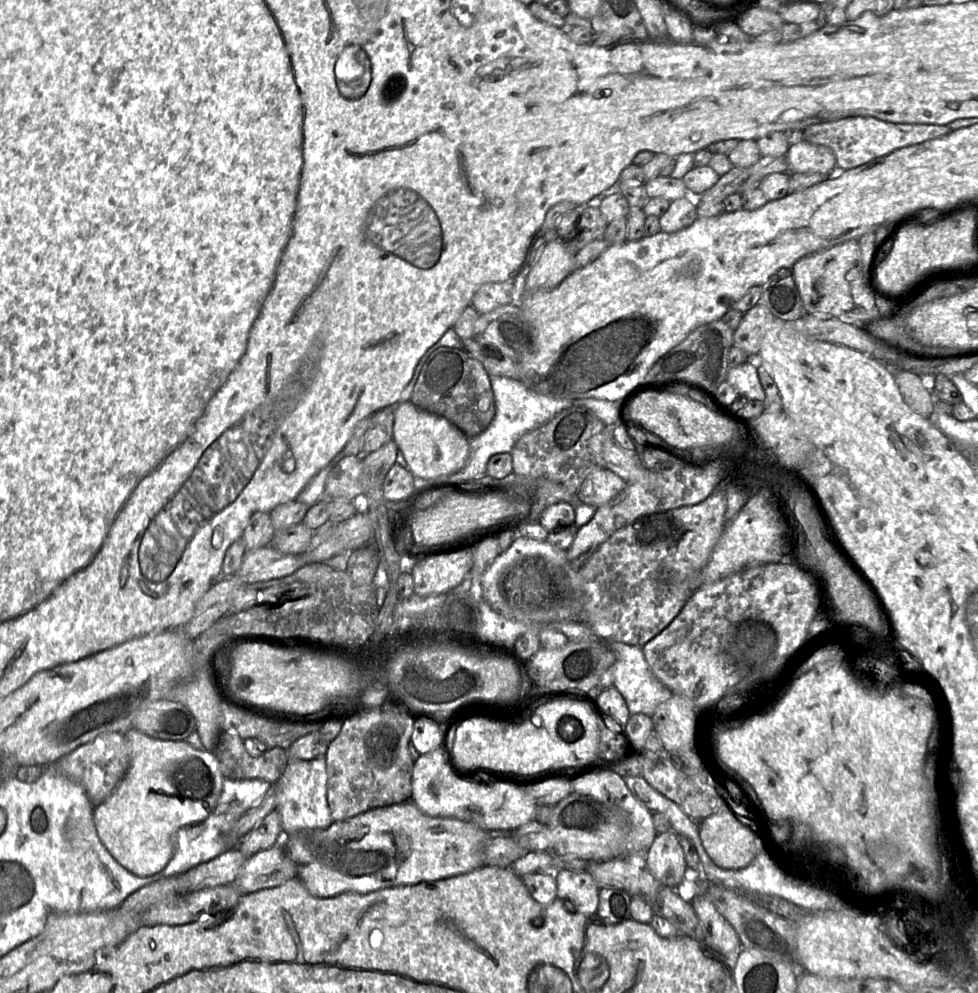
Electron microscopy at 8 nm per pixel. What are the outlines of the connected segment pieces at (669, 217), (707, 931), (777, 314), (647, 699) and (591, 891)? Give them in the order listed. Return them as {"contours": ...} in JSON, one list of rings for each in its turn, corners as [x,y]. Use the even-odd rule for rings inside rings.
{"contours":[[[[687,196],[674,200],[667,211],[659,217],[660,231],[678,232],[692,225],[697,218],[696,197]]],[[[697,895],[691,905],[703,928],[703,941],[720,952],[734,969],[736,957],[743,949],[734,928],[706,896]]],[[[781,268],[774,273],[762,286],[762,293],[759,302],[766,306],[774,318],[782,321],[794,321],[807,314],[804,311],[800,294],[792,275],[792,268]]],[[[618,641],[603,642],[615,656],[613,686],[622,694],[630,714],[643,713],[652,716],[656,707],[673,695],[672,691],[655,677],[645,659],[642,647]]],[[[559,868],[555,873],[557,884],[557,898],[564,900],[569,912],[593,915],[597,912],[599,904],[599,887],[586,870]]]]}

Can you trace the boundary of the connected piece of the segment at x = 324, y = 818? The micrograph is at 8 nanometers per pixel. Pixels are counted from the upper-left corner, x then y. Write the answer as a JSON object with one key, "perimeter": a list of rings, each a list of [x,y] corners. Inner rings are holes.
{"perimeter":[[[326,757],[313,760],[288,759],[287,767],[274,783],[276,786],[276,810],[280,814],[283,836],[306,829],[323,829],[333,823],[327,801]]]}

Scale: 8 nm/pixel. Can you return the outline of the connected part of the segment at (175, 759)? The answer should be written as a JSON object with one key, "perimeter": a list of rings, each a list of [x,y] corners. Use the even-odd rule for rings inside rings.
{"perimeter":[[[135,729],[124,733],[130,752],[129,768],[111,795],[94,808],[97,834],[112,856],[131,873],[146,877],[158,873],[174,853],[174,835],[183,826],[204,821],[215,810],[224,776],[212,751],[198,750],[186,740],[160,740]]]}

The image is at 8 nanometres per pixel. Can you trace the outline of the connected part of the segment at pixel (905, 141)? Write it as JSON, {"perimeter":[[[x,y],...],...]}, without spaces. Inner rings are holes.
{"perimeter":[[[850,116],[808,126],[803,131],[803,140],[829,147],[836,156],[837,170],[846,171],[897,149],[947,135],[950,131],[954,130],[948,125],[893,123],[872,116]]]}

